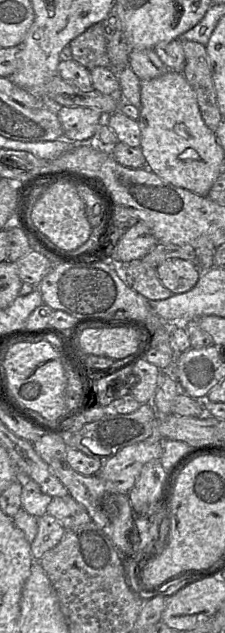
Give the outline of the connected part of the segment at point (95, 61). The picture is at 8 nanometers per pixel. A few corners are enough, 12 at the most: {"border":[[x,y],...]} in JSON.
{"border":[[102,24],[72,39],[72,59],[91,70],[110,67]]}

